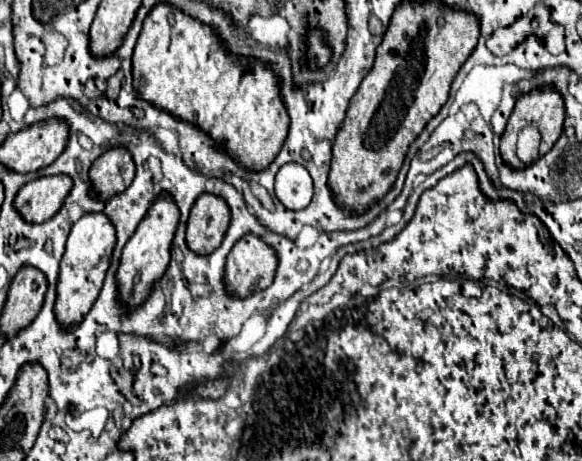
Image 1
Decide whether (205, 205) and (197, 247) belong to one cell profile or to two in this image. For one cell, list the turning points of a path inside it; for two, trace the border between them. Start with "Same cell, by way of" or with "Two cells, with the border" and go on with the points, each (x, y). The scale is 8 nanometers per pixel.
Same cell, by way of (202, 226)

